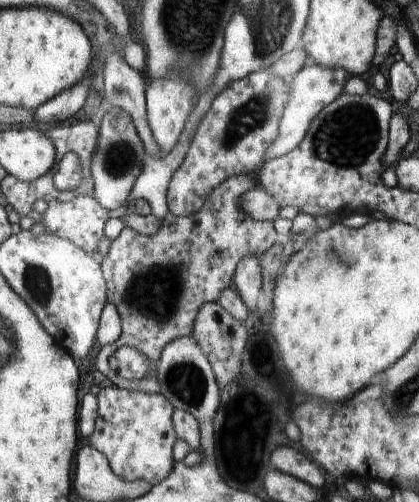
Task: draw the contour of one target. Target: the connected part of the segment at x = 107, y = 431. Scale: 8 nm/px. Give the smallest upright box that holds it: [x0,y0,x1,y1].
[88,384,178,486]

